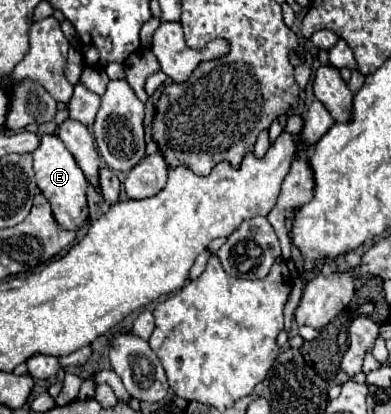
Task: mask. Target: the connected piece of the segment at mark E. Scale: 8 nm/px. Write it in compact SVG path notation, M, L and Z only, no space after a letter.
M44 134L40 138L40 146L32 152L32 156L34 156L34 172L36 172L38 188L48 198L48 202L54 210L56 222L66 230L80 229L80 226L88 220L88 208L86 208L88 182L86 182L84 172L76 164L74 156L66 150L64 142L56 134Z

